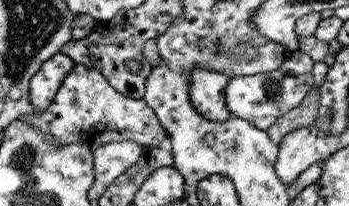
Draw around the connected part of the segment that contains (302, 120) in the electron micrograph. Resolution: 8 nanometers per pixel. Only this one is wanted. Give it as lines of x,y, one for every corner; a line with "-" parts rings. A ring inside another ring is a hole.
313,87
312,93
305,97
303,105
292,109
291,112
268,127
266,131
270,134
271,140
279,146
280,141
283,141
290,131
294,131
298,127
314,125
319,107
319,99
319,91

